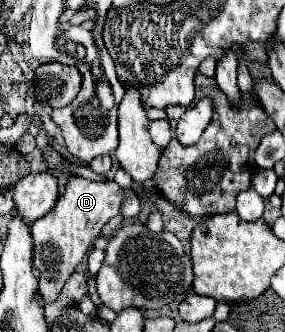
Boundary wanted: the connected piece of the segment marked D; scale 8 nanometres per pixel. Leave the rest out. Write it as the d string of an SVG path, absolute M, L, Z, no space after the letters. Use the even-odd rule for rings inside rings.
M71 176L65 184L65 192L59 196L51 212L31 224L33 236L33 266L41 272L39 294L43 302L55 300L75 266L83 260L85 252L93 246L101 228L119 212L123 190L115 182L91 182Z

